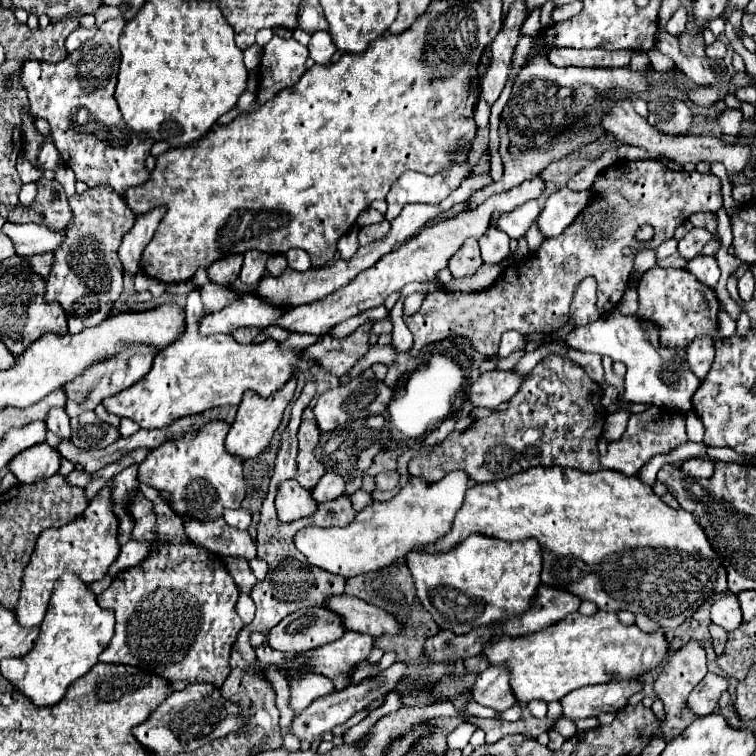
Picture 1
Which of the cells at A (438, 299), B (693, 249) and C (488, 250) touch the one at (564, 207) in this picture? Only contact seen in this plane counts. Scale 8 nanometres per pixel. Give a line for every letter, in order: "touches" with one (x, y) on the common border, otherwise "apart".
A: touches (574, 218)
B: apart
C: apart

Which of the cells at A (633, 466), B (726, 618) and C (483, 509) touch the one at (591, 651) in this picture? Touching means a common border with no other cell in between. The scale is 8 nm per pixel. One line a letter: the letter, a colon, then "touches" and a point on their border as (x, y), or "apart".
A: apart
B: apart
C: touches (606, 610)

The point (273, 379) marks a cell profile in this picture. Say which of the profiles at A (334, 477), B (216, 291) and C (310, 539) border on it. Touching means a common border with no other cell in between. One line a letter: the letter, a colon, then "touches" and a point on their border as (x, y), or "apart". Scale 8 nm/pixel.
A: apart
B: touches (201, 300)
C: apart

